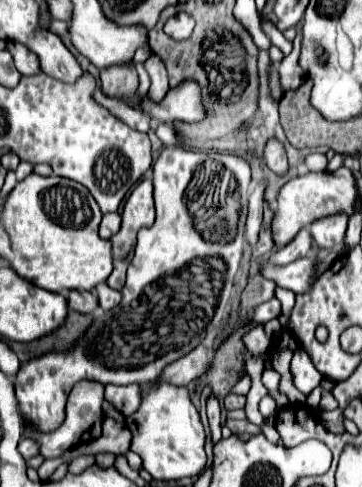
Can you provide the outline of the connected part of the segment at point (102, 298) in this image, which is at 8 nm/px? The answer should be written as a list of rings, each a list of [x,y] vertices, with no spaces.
[[[106,283],[96,285],[96,293],[98,293],[98,303],[100,303],[100,307],[102,307],[104,311],[110,311],[110,309],[116,307],[116,305],[120,303],[120,299],[122,299],[120,291],[110,289]]]

